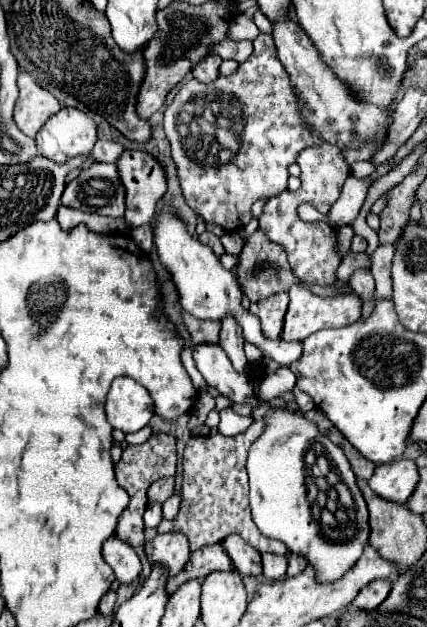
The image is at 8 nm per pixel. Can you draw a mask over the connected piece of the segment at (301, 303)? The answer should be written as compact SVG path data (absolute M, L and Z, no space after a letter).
M294 285L288 291L288 295L290 295L290 305L288 305L288 313L284 319L284 331L282 331L282 337L288 341L302 341L314 331L330 329L330 327L344 327L362 317L362 299L356 293L338 295L338 297L318 297L306 287Z

